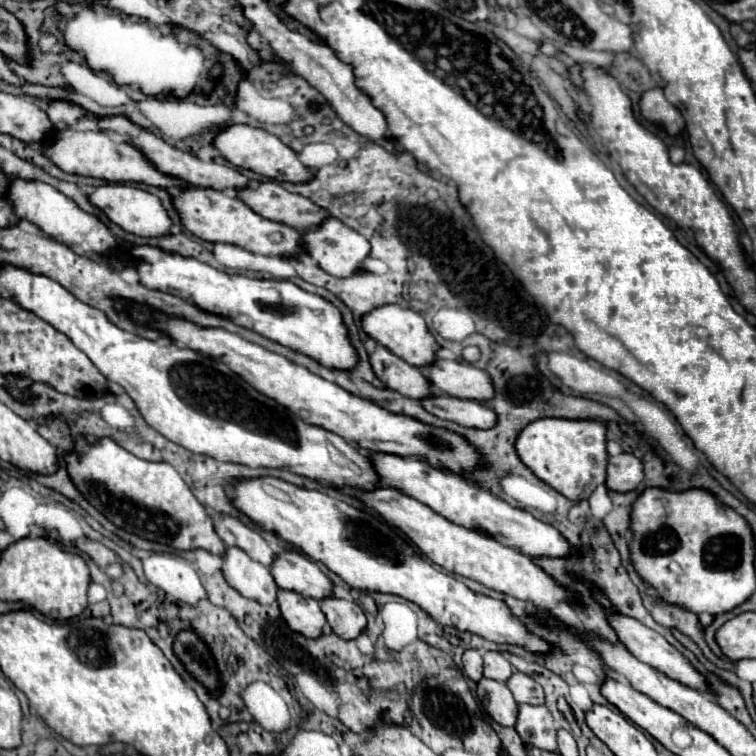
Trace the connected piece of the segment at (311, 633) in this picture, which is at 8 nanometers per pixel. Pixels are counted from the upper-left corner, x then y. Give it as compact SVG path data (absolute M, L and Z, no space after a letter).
M280 590L278 604L288 626L306 638L320 638L326 626L324 612L320 610L320 602L314 598L300 596L296 592Z

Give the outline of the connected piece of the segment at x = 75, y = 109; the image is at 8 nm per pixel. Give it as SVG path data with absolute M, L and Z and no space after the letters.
M48 102L48 104L42 104L42 106L46 108L46 114L50 116L50 120L52 120L54 124L58 124L58 122L68 122L68 124L72 124L72 122L76 122L78 118L86 116L86 112L84 112L80 106L68 104L68 102Z

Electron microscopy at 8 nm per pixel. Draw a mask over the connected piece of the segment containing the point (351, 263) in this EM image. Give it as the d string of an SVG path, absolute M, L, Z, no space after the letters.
M326 218L320 224L320 228L312 230L312 232L304 232L302 244L304 244L304 250L308 254L312 254L312 258L318 262L318 266L322 270L326 270L328 274L336 276L336 278L346 278L346 276L362 274L364 272L362 264L364 264L364 260L370 254L370 242L362 234L358 234L352 228L348 228L346 224L342 224L336 218Z

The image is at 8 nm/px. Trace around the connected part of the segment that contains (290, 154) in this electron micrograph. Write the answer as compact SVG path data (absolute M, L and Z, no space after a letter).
M232 124L232 126L224 128L214 138L214 146L234 166L244 168L244 170L252 170L252 172L266 176L266 178L272 178L276 182L302 184L302 182L310 182L312 176L314 176L312 170L298 160L298 154L292 148L288 148L278 136L274 136L266 130L260 130L260 128L252 128L252 126L246 126L246 124Z

